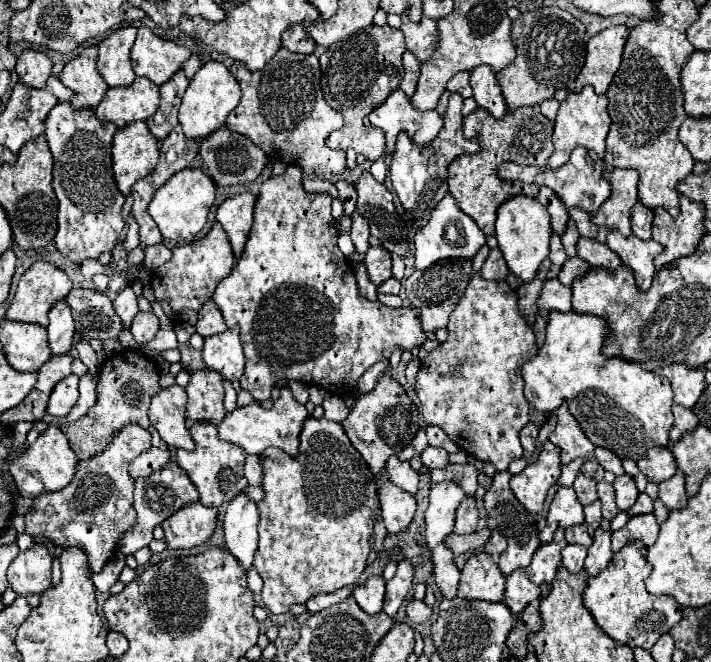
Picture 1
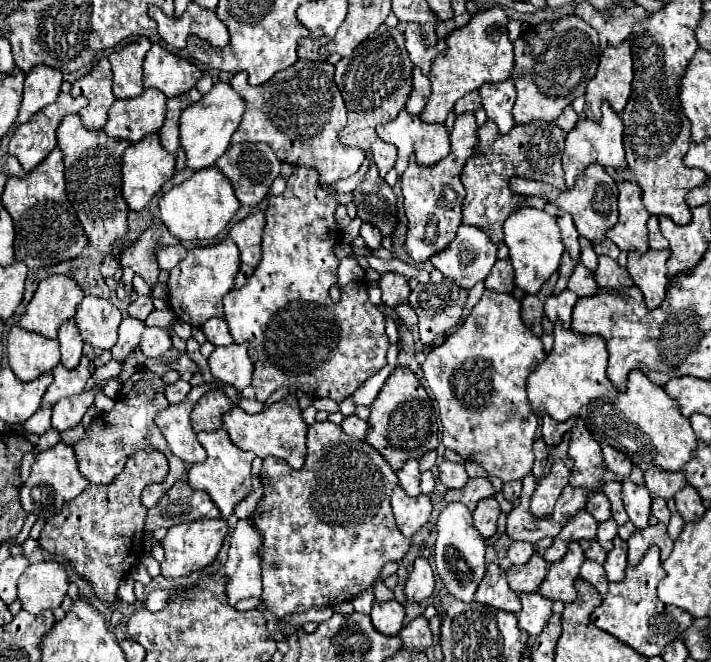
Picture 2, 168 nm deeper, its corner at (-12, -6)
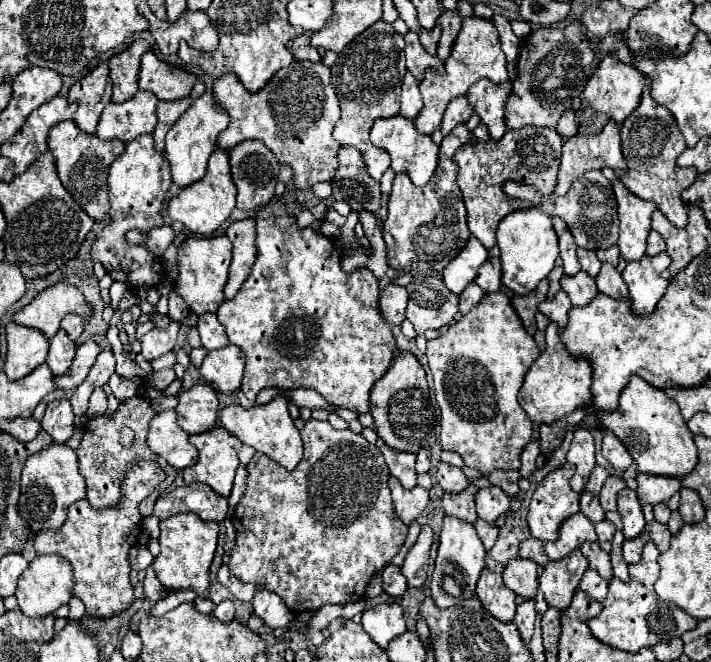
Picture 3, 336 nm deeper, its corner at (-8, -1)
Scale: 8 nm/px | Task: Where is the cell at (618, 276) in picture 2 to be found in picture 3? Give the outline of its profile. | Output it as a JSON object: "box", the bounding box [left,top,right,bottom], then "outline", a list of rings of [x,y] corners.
{"box":[596,263,628,299],"outline":[[[602,263],[602,269],[596,275],[596,285],[598,285],[600,293],[606,293],[616,299],[628,295],[628,285],[624,283],[622,275],[618,273],[618,269],[614,265],[608,265],[608,263]]]}

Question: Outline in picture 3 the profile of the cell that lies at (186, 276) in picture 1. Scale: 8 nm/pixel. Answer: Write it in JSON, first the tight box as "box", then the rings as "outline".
{"box":[176,235,232,315],"outline":[[[226,235],[220,237],[190,237],[184,241],[184,247],[178,257],[178,271],[180,275],[188,275],[184,279],[176,279],[176,295],[184,299],[188,309],[196,315],[202,313],[216,313],[220,303],[224,301],[224,285],[228,277],[228,267],[232,261],[232,243]]]}

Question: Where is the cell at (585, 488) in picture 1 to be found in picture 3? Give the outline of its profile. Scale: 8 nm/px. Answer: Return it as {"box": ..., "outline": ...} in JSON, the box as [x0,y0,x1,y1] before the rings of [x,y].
{"box":[580,493,604,523],"outline":[[[582,493],[580,495],[580,511],[592,521],[592,523],[600,523],[604,519],[604,509],[600,507],[600,501],[596,495],[590,493]]]}

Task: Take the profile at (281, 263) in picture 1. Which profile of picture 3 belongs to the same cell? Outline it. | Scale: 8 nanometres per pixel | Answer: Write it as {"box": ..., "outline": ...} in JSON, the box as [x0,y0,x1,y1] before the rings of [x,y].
{"box":[218,181,396,413],"outline":[[[290,181],[286,183],[286,193],[278,199],[272,199],[268,205],[260,207],[256,213],[256,249],[258,249],[258,257],[252,265],[252,273],[250,277],[242,283],[240,291],[232,297],[226,299],[220,309],[218,309],[218,321],[226,327],[226,335],[228,341],[236,347],[240,347],[246,355],[246,369],[244,369],[244,379],[242,379],[242,391],[244,395],[252,401],[262,389],[266,387],[278,387],[278,389],[292,389],[292,387],[310,387],[314,391],[318,391],[328,403],[336,405],[336,407],[346,407],[346,409],[356,409],[358,413],[368,411],[368,395],[372,385],[384,375],[384,371],[388,369],[388,365],[392,363],[394,355],[396,355],[396,339],[388,327],[388,323],[380,317],[378,313],[378,279],[368,271],[368,269],[358,269],[352,275],[344,275],[340,269],[340,253],[336,251],[334,241],[322,237],[320,233],[316,233],[310,227],[300,229],[300,225],[296,223],[296,217],[288,211],[288,203],[296,201],[296,185]]]}

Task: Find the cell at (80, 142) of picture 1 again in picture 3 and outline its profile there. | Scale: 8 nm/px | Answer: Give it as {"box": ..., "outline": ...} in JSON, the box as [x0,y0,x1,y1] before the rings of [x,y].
{"box":[48,119,124,221],"outline":[[[68,119],[60,121],[50,129],[48,135],[48,149],[56,159],[56,171],[66,187],[66,191],[80,203],[80,207],[94,219],[102,221],[110,211],[110,197],[108,197],[108,169],[112,161],[124,151],[124,143],[118,139],[104,141],[98,135],[88,135],[78,129],[78,125]]]}

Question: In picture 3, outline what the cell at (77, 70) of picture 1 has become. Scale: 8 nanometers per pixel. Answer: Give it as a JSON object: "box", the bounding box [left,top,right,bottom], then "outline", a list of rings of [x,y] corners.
{"box":[68,61,112,133],"outline":[[[100,61],[94,71],[90,71],[84,79],[74,83],[68,91],[68,101],[82,103],[74,113],[74,123],[84,133],[94,133],[100,113],[110,103],[112,83],[108,75],[108,63]]]}

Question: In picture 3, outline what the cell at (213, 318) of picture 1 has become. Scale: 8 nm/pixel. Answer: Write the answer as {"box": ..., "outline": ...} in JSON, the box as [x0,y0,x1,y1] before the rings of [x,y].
{"box":[198,313,228,351],"outline":[[[204,313],[198,317],[198,333],[202,339],[202,345],[212,351],[212,349],[222,349],[228,345],[228,337],[224,331],[224,325],[218,321],[214,313]]]}

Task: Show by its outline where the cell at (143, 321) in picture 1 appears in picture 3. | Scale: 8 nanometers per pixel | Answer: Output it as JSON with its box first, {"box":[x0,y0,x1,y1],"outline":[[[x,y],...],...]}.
{"box":[140,321,180,361],"outline":[[[172,321],[168,329],[158,329],[158,327],[154,327],[152,331],[148,331],[148,333],[140,339],[140,343],[142,343],[140,355],[142,355],[144,359],[152,361],[152,359],[156,359],[156,357],[172,351],[174,345],[176,345],[178,327],[180,327],[180,325],[178,325],[176,321]]]}

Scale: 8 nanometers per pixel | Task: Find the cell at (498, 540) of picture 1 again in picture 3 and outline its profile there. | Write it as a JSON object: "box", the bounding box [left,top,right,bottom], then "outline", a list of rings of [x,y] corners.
{"box":[518,537,548,567],"outline":[[[530,537],[530,539],[526,539],[526,541],[520,543],[518,557],[532,559],[532,561],[536,561],[536,563],[542,565],[542,567],[548,563],[548,557],[546,557],[546,553],[544,553],[544,543],[542,543],[540,539],[534,539],[534,537]]]}

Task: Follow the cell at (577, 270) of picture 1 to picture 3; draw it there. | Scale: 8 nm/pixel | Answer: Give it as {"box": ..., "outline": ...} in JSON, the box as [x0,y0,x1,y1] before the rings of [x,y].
{"box":[560,271,598,307],"outline":[[[578,271],[572,277],[564,275],[560,283],[562,283],[562,289],[568,293],[572,305],[580,305],[580,307],[588,305],[598,293],[598,287],[596,287],[594,279],[588,273],[582,273],[582,271]]]}

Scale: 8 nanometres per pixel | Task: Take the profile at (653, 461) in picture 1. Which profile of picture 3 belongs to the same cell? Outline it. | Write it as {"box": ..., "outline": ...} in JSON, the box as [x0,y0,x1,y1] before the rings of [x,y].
{"box":[638,473,680,505],"outline":[[[638,473],[638,497],[642,505],[656,505],[668,501],[680,489],[678,477],[664,477],[664,475],[646,475]]]}

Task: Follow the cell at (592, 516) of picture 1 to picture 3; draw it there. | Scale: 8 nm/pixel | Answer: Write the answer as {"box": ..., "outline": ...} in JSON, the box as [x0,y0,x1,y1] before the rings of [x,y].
{"box":[596,519,614,551],"outline":[[[604,519],[600,523],[596,523],[596,535],[598,535],[598,545],[604,549],[604,551],[610,551],[610,545],[612,545],[612,535],[614,535],[614,525]]]}

